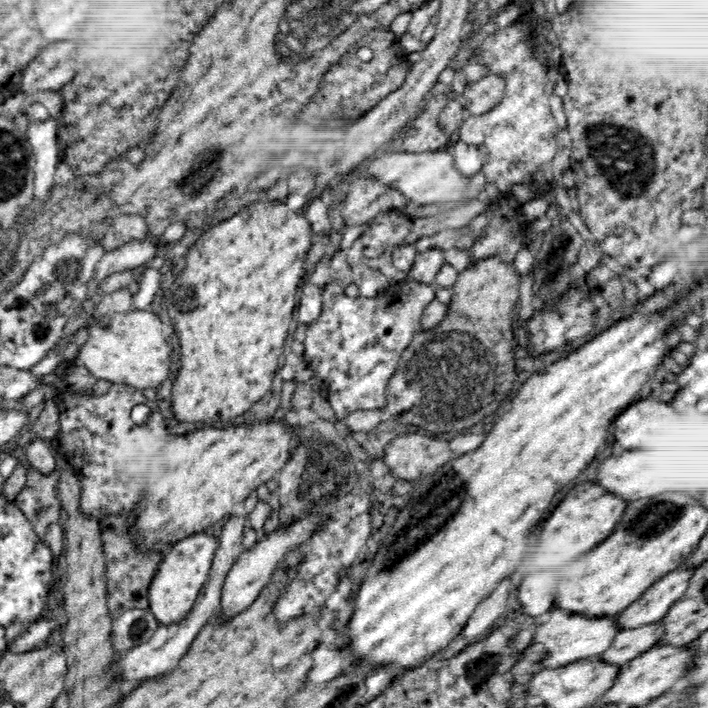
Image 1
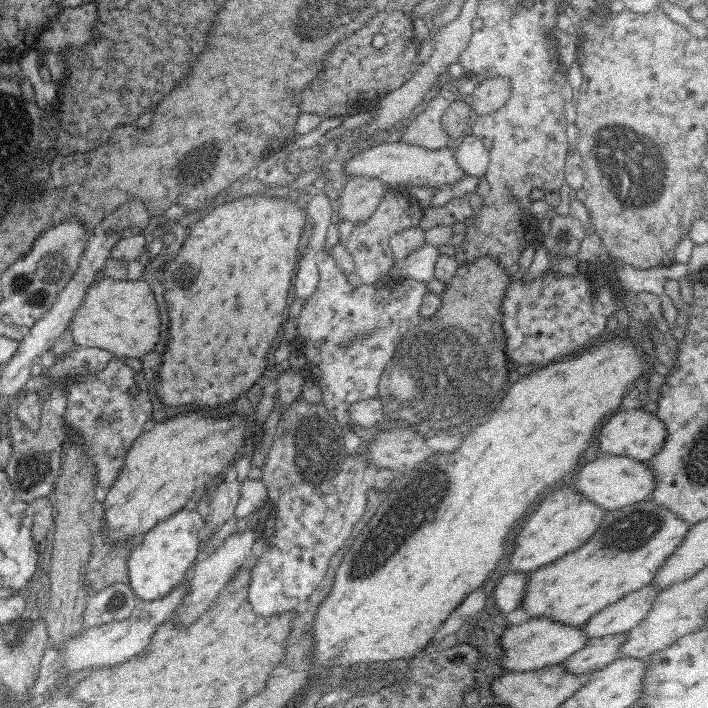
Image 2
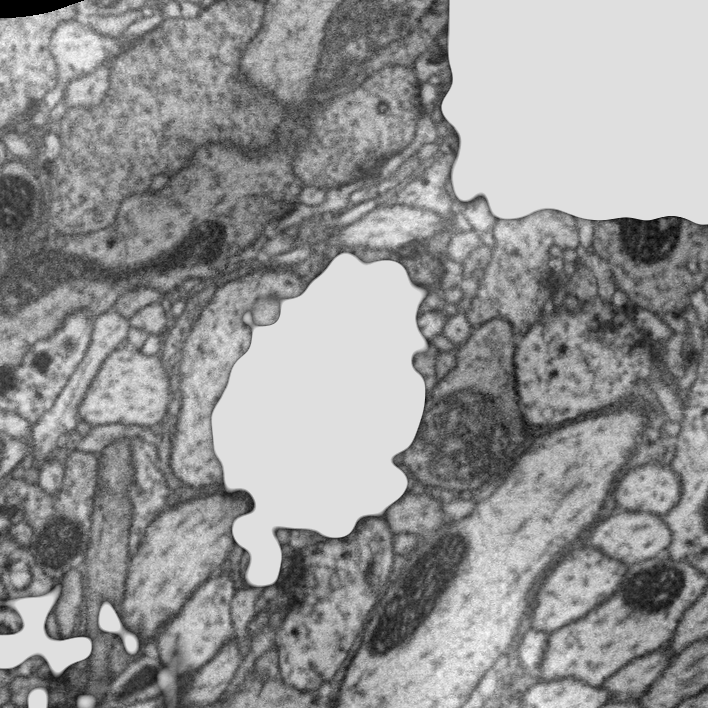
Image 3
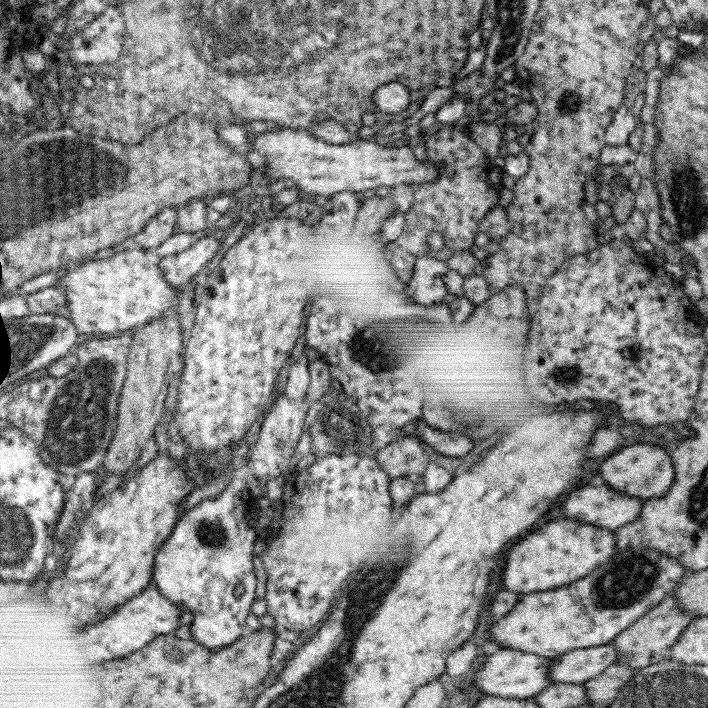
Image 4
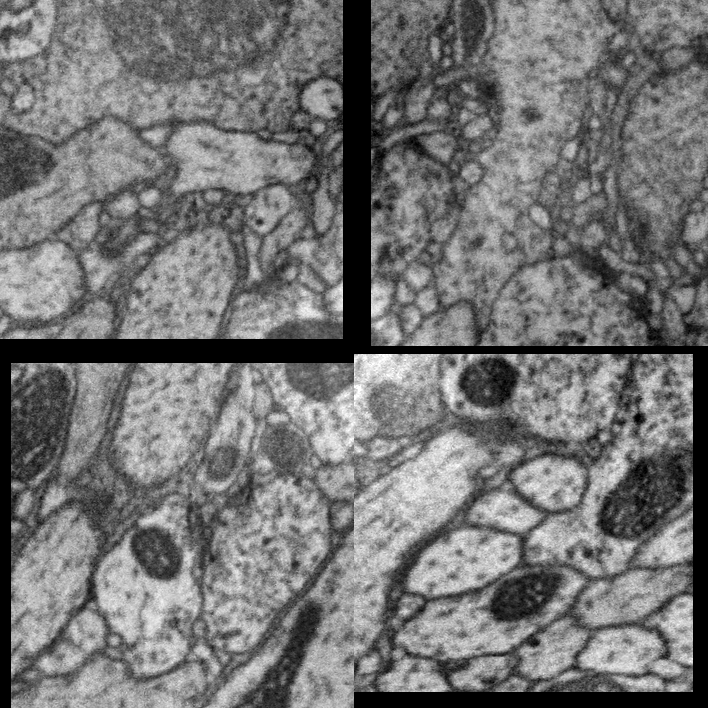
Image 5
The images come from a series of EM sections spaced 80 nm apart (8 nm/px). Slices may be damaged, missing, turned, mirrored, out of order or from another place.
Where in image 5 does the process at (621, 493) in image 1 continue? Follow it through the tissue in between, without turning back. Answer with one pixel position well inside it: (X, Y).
(506, 511)

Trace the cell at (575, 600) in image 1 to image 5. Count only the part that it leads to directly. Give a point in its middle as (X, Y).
(495, 621)

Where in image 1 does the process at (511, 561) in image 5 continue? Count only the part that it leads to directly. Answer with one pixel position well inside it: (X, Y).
(588, 515)

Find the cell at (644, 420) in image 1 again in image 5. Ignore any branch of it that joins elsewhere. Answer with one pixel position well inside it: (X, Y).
(551, 484)

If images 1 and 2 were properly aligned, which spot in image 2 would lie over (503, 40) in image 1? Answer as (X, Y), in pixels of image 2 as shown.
(519, 35)

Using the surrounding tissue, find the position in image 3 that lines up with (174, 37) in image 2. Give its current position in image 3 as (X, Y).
(181, 107)

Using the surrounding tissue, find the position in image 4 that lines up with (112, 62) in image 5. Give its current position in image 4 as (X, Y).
(178, 68)

